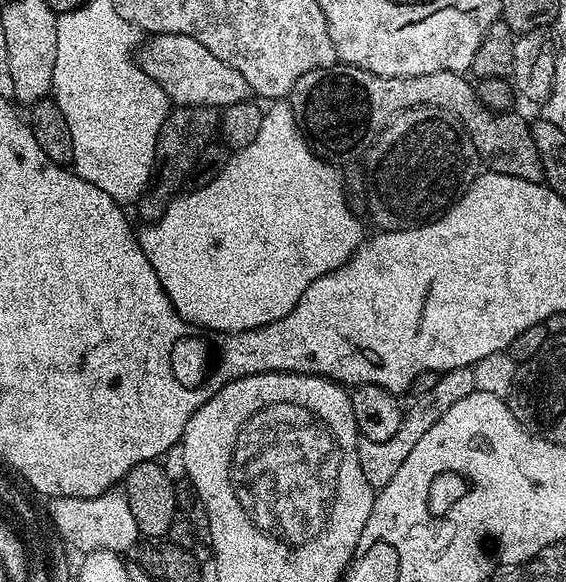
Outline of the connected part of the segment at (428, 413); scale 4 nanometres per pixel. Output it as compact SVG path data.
M472 367L441 372L436 386L429 393L417 395L413 400L415 403L403 410L400 429L396 429L396 434L388 437L388 441L381 443L359 438L358 460L360 469L364 469L364 477L368 477L368 481L376 489L388 485L388 481L392 481L392 477L396 477L400 465L404 465L408 453L412 453L412 448L419 443L420 437L424 437L424 433L428 433L428 429L432 429L432 425L436 425L436 421L440 421L440 417L444 417L444 413L448 413L448 409L452 409L452 405L456 405L456 401L464 401L464 397L468 397L472 392L474 392Z

